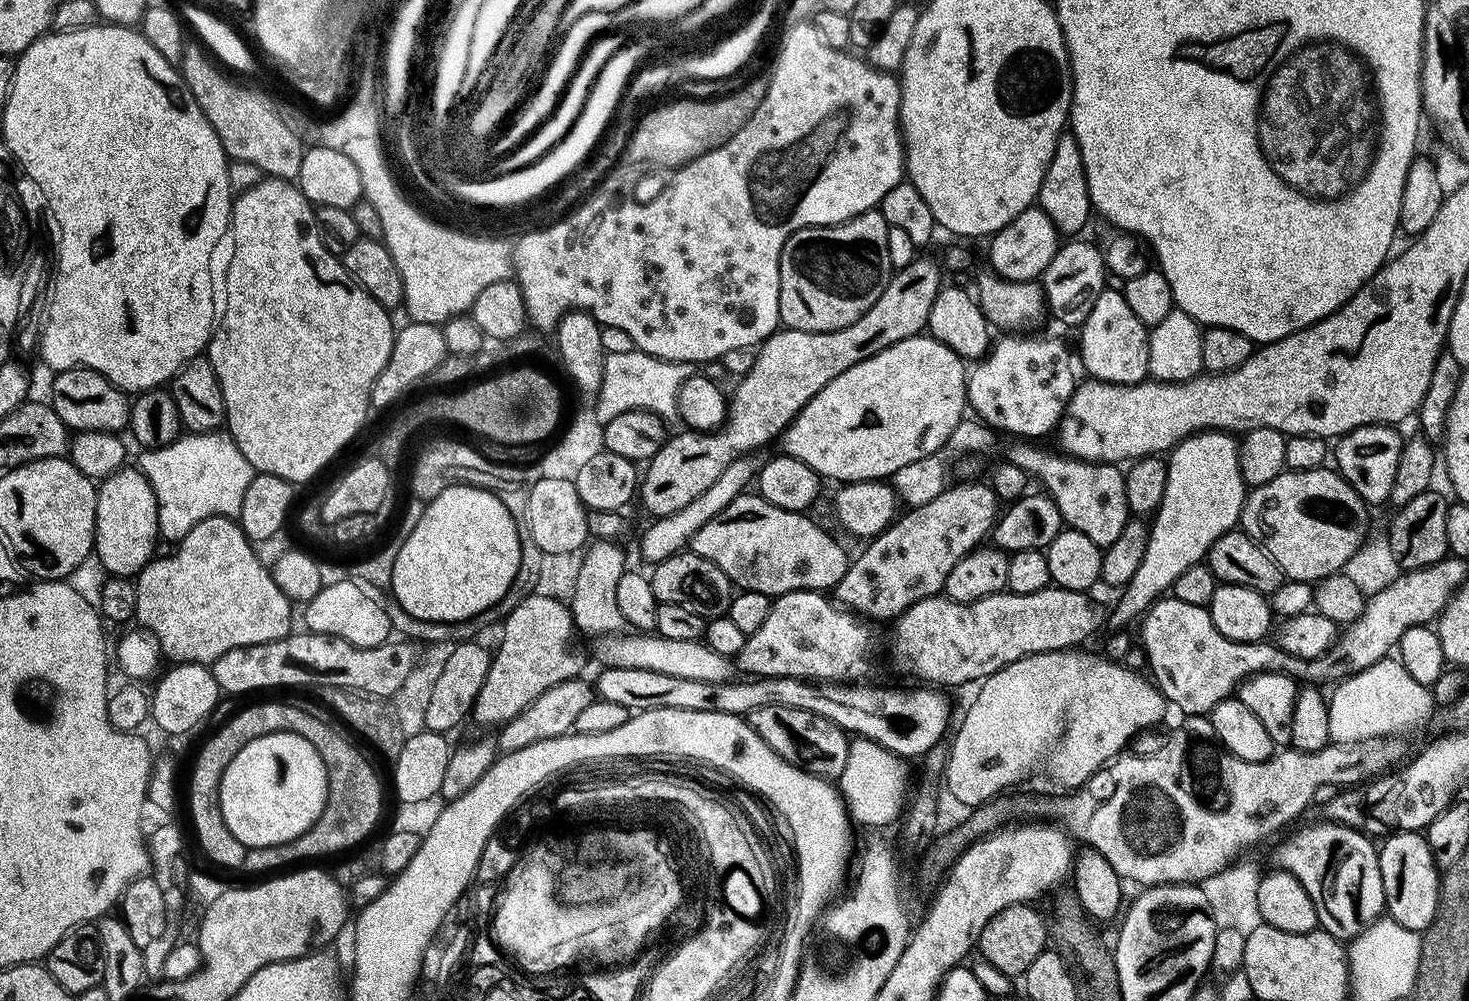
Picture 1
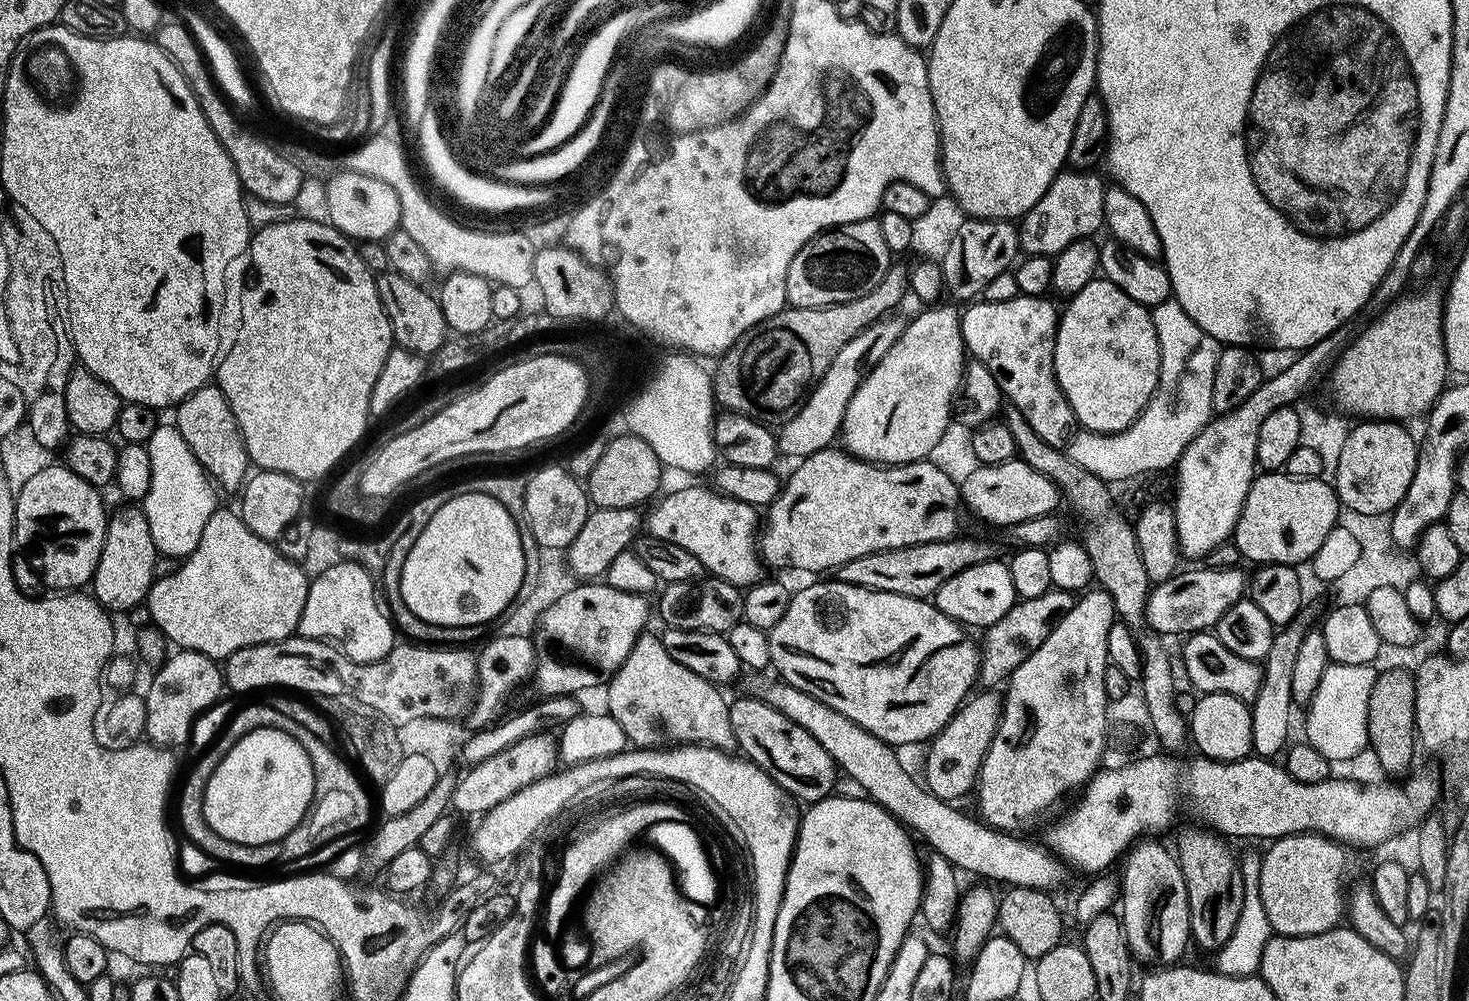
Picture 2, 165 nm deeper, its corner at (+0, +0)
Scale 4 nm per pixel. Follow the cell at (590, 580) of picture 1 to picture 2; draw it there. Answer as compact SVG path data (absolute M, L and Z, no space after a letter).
M642 634L636 640L636 645L630 650L630 654L626 658L626 662L622 662L620 669L612 675L612 679L606 685L608 691L608 706L606 712L614 717L622 730L625 731L625 738L629 745L635 746L640 750L667 750L673 746L683 746L686 744L705 744L707 748L718 748L721 750L732 750L737 747L736 736L732 733L730 726L730 714L728 709L730 707L729 701L724 701L724 696L719 687L711 684L706 678L702 678L698 674L694 674L694 670L686 670L686 666L678 666L678 662L674 662L674 658L670 658L670 654L666 654L666 646L662 646L660 636L648 636L649 634Z

